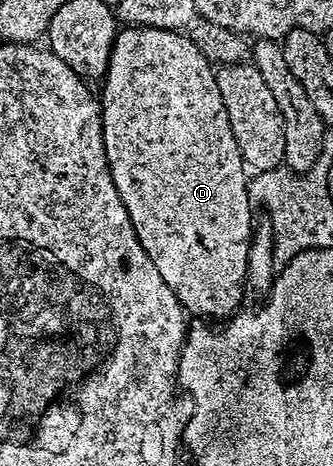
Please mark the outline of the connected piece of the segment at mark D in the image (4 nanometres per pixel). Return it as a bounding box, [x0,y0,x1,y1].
[102,27,254,321]

